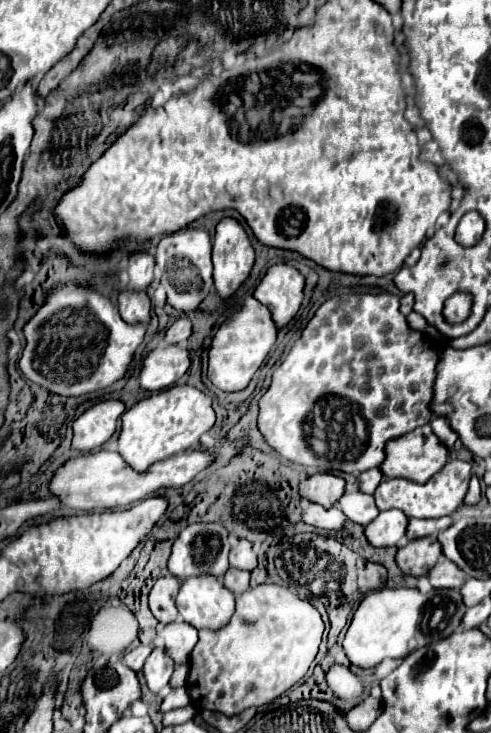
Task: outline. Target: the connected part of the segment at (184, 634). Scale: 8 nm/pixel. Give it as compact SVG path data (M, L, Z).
M174 621L170 625L160 625L158 635L164 639L166 653L174 657L176 665L184 665L190 659L190 653L198 641L198 631L184 621Z

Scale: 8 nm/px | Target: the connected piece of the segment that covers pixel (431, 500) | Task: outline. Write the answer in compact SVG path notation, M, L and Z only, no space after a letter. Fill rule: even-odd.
M450 459L428 483L412 483L402 479L384 479L382 485L378 485L374 499L380 511L386 509L400 509L406 517L418 517L418 519L430 519L430 517L444 517L456 511L466 497L470 481L470 463L460 459Z

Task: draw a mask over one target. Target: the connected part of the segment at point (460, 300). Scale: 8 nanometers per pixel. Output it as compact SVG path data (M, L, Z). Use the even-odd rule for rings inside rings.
M460 293L452 299L448 299L444 305L444 317L450 323L460 323L462 319L466 319L468 311L470 311L470 295L466 295L466 293Z

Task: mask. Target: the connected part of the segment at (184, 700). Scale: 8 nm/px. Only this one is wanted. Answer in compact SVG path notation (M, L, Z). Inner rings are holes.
M180 687L180 689L170 689L162 701L162 711L172 711L172 709L178 709L178 707L184 707L184 705L190 705L190 697L186 693L186 687Z

